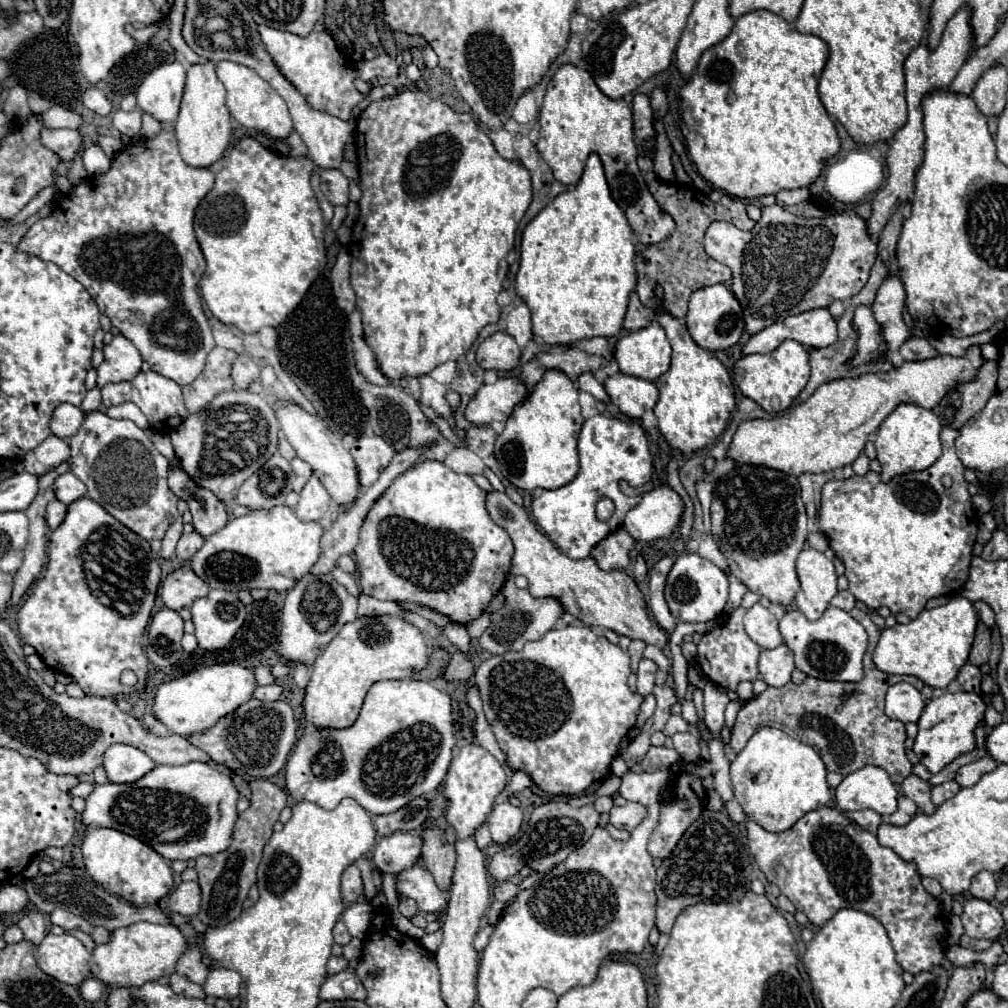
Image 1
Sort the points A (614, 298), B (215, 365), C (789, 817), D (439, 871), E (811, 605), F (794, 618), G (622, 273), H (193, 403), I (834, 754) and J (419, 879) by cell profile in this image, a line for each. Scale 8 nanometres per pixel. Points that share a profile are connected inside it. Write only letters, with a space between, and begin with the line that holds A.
A G
B H
C
D
E
F
I
J

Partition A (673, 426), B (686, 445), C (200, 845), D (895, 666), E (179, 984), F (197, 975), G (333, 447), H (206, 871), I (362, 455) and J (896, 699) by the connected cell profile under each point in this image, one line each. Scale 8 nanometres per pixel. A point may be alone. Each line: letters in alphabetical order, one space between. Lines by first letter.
A B
C
D
E
F
G
H
I
J

